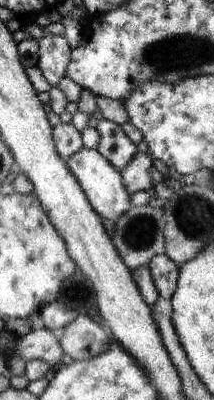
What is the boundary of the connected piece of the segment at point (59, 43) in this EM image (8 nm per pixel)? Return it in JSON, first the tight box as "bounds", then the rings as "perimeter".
{"bounds":[37,34,72,88],"perimeter":[[[64,34],[60,36],[48,35],[37,43],[39,46],[38,68],[52,87],[57,88],[59,80],[65,76],[67,71],[72,49]]]}

